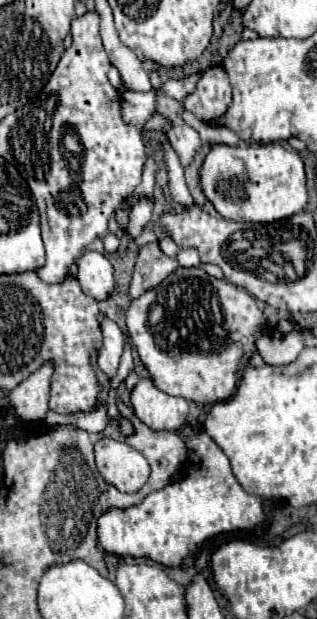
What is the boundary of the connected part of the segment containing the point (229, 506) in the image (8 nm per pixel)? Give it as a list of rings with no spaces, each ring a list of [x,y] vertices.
[[[186,425],[182,429],[182,435],[184,435],[188,453],[192,453],[192,473],[182,475],[176,481],[172,481],[170,485],[166,485],[164,489],[146,495],[146,499],[134,507],[128,507],[128,509],[110,507],[108,511],[104,511],[98,517],[98,543],[106,553],[114,553],[120,557],[128,555],[128,557],[136,557],[136,559],[150,559],[164,567],[176,569],[184,563],[184,559],[192,557],[206,539],[216,537],[220,533],[230,533],[230,531],[252,531],[252,529],[264,525],[264,521],[266,521],[264,499],[258,495],[246,493],[238,485],[238,481],[230,469],[228,457],[208,437],[208,433],[204,429]]]

